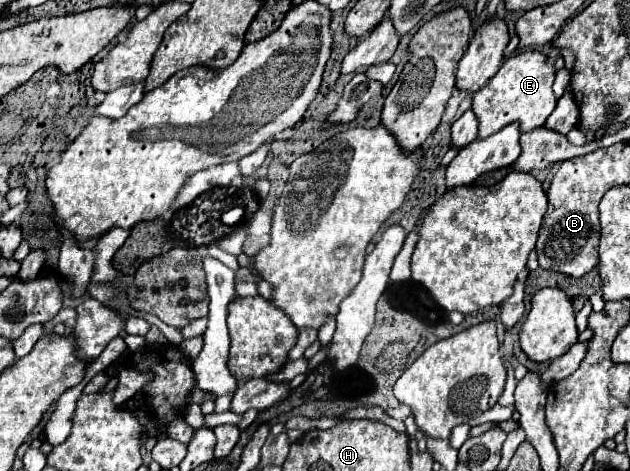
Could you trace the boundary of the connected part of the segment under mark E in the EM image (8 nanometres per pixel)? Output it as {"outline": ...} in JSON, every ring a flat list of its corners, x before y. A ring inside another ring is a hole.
{"outline":[[518,51,508,57,500,71,478,93,474,93,472,109,480,121,478,135,488,137,512,121,520,121,522,133,544,125,556,105,556,95,552,91,554,73,554,61,542,51]]}

